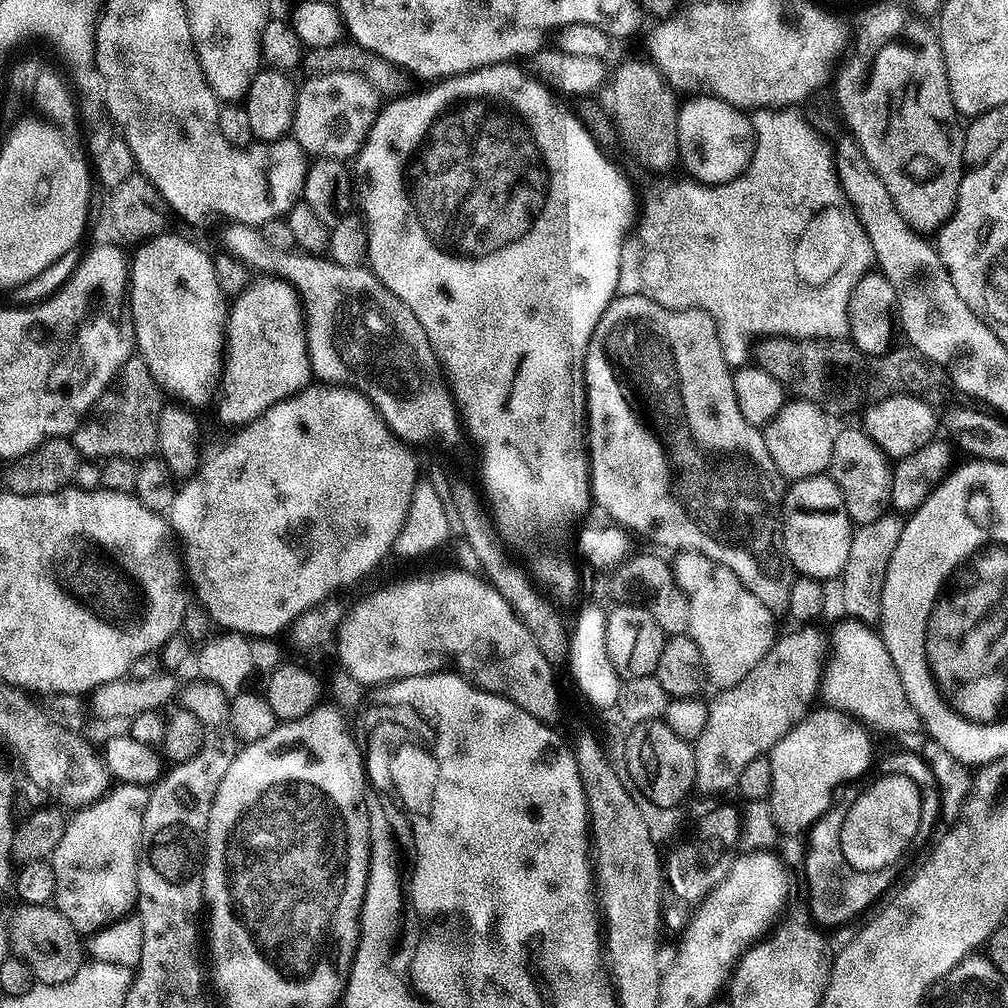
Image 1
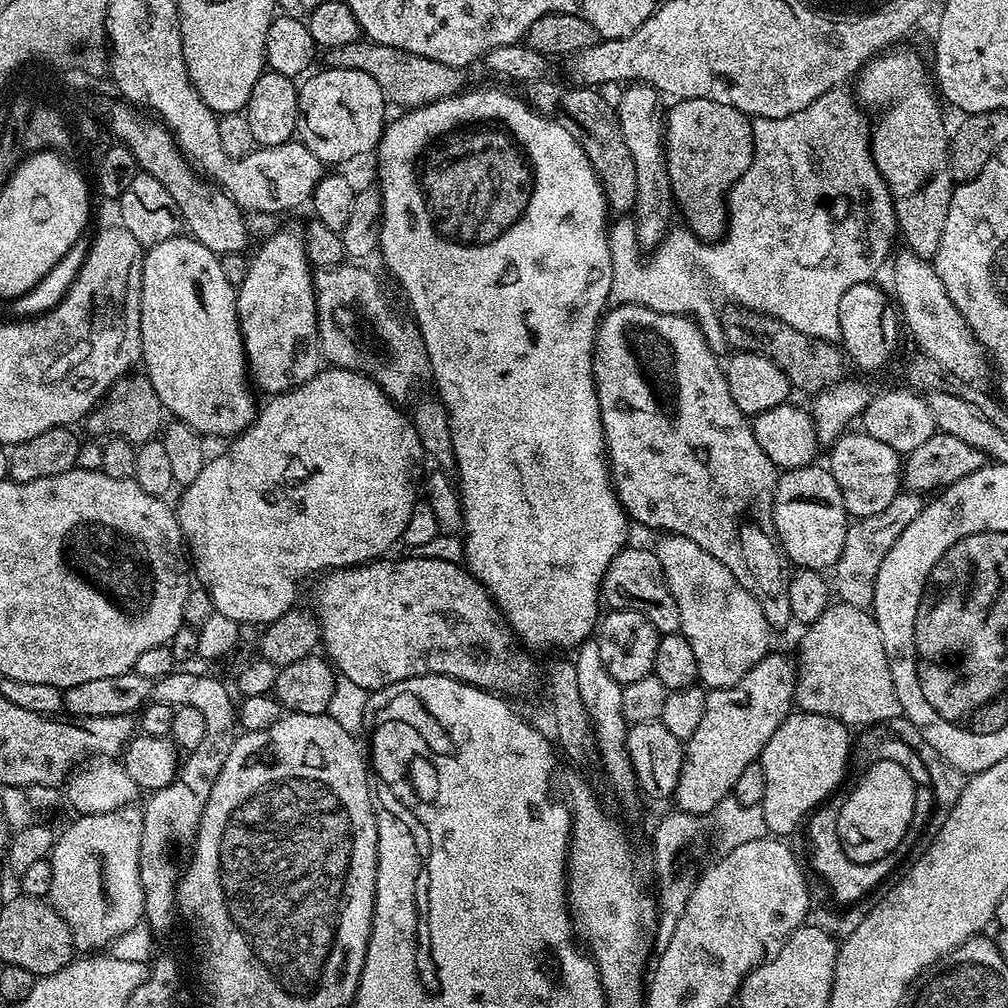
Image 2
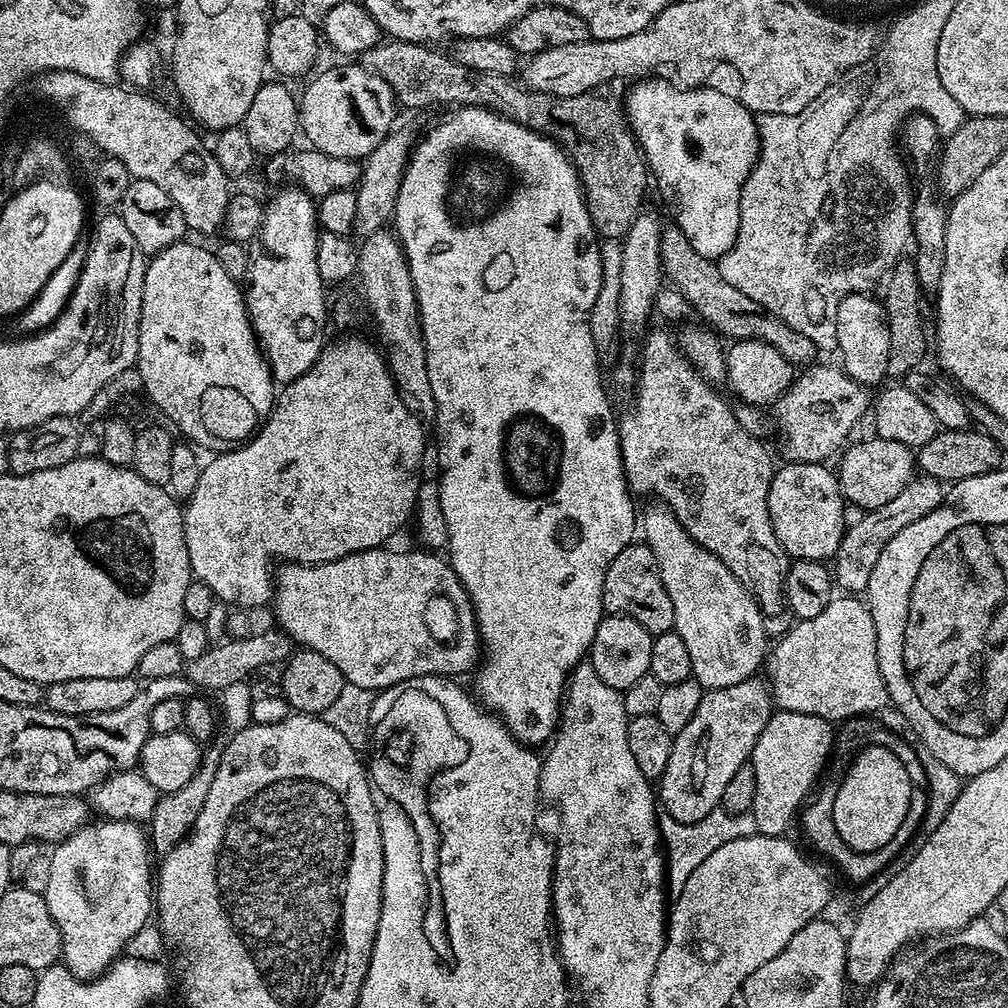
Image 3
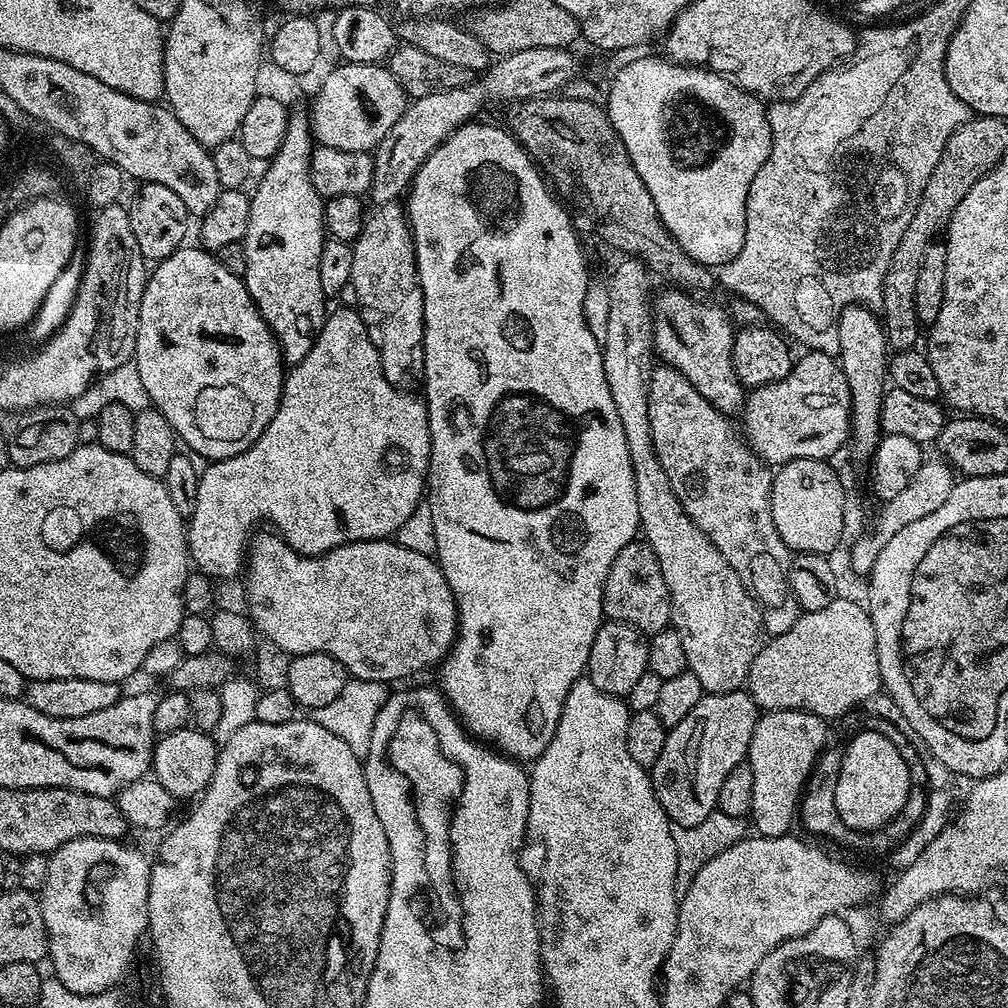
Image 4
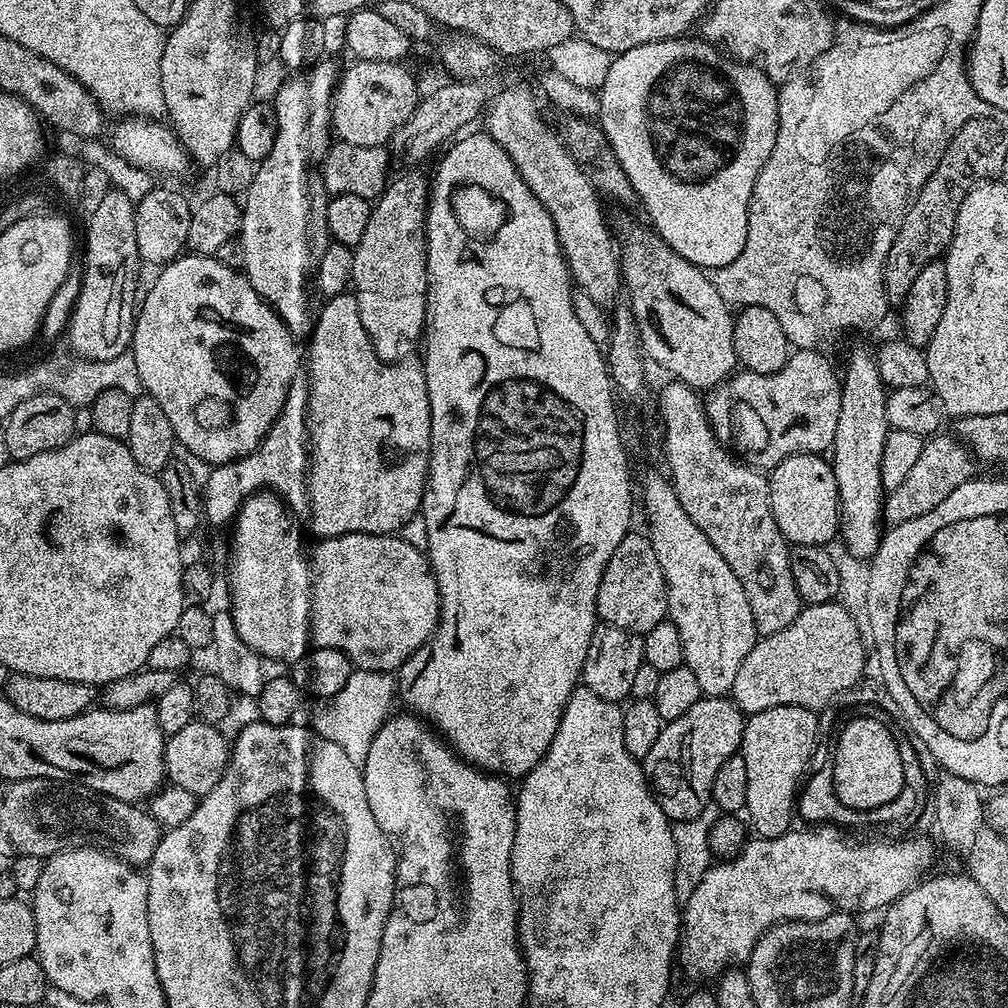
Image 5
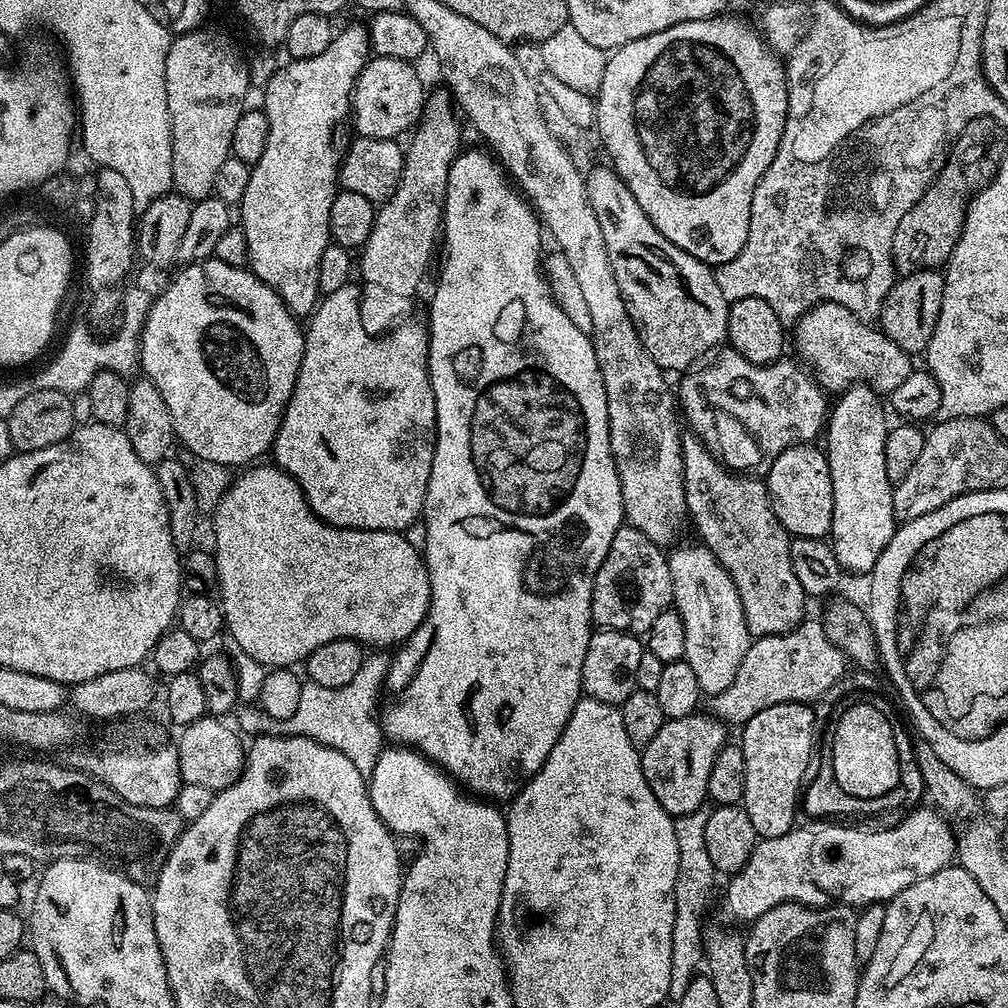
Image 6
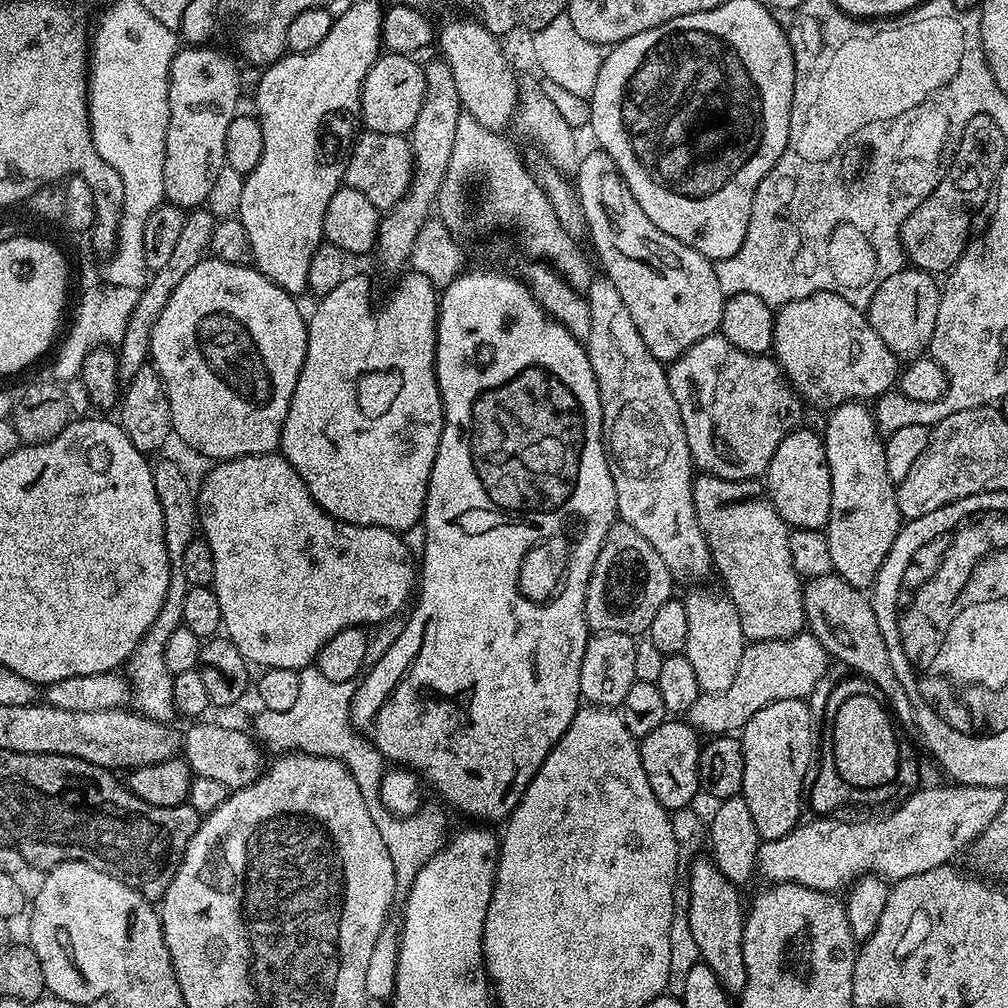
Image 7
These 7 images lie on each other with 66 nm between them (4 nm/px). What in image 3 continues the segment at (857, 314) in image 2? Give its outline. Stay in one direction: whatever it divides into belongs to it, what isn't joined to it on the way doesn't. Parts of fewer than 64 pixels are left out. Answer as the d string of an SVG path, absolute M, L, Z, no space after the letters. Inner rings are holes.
M851 292L842 302L838 302L838 314L836 315L836 348L844 351L844 361L842 367L844 373L854 382L865 386L872 384L883 385L888 376L888 359L890 358L890 326L886 318L886 310L879 299L875 300L875 295L867 292Z

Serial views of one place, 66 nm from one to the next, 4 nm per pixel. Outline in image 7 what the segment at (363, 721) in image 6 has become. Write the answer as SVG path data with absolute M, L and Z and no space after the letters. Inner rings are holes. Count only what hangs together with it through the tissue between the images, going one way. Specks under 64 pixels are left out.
M314 664L299 671L297 701L286 711L266 711L261 709L254 720L253 737L263 747L274 754L302 752L308 756L326 756L341 762L358 784L368 804L371 818L387 853L394 865L395 892L405 896L421 866L440 852L448 838L446 818L436 808L421 807L409 816L397 816L381 803L380 782L386 771L386 761L375 745L365 740L363 735L351 725L351 700L356 692L356 684L330 682Z

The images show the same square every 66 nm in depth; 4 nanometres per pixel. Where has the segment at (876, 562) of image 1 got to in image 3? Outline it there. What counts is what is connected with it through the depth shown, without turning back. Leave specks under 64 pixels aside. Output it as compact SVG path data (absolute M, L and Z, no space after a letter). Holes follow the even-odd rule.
M917 475L906 486L906 490L900 491L886 506L865 511L861 520L856 520L847 525L844 529L844 537L838 546L834 557L834 580L837 585L840 584L845 593L864 594L867 593L870 574L874 562L878 562L878 554L886 550L886 542L898 534L910 522L918 522L918 518L926 518L935 508L940 507L944 502L946 488L941 481L936 480L933 476Z

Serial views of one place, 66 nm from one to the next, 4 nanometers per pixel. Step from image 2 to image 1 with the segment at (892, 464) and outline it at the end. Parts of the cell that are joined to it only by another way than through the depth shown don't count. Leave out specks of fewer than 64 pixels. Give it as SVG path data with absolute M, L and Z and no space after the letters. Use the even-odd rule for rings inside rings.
M863 427L844 428L841 432L839 429L835 433L834 450L830 458L828 472L846 502L848 517L852 519L853 525L869 524L878 518L882 518L889 511L892 502L892 464L882 449L865 434Z

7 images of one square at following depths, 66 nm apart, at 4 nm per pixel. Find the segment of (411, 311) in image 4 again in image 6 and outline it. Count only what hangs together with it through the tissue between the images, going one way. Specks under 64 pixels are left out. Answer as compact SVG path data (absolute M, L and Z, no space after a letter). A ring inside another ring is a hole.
M439 86L427 93L424 97L424 109L420 115L418 123L415 125L414 131L411 133L412 141L406 144L406 151L404 153L404 165L402 166L402 174L400 175L400 181L398 186L394 190L394 194L389 200L383 201L376 209L376 217L374 218L374 226L371 227L370 237L367 238L366 243L360 250L362 258L358 260L358 276L361 276L362 282L360 282L360 306L359 306L359 318L362 319L362 328L375 336L383 335L387 333L392 327L395 327L406 315L411 306L412 298L415 296L422 278L426 272L426 266L430 260L432 254L432 246L436 240L442 226L442 217L444 214L444 194L446 192L446 182L448 181L448 175L450 174L450 166L456 161L457 156L462 151L462 145L460 145L460 124L452 117L452 108L454 112L454 101L452 99L451 92L448 91L447 87Z

